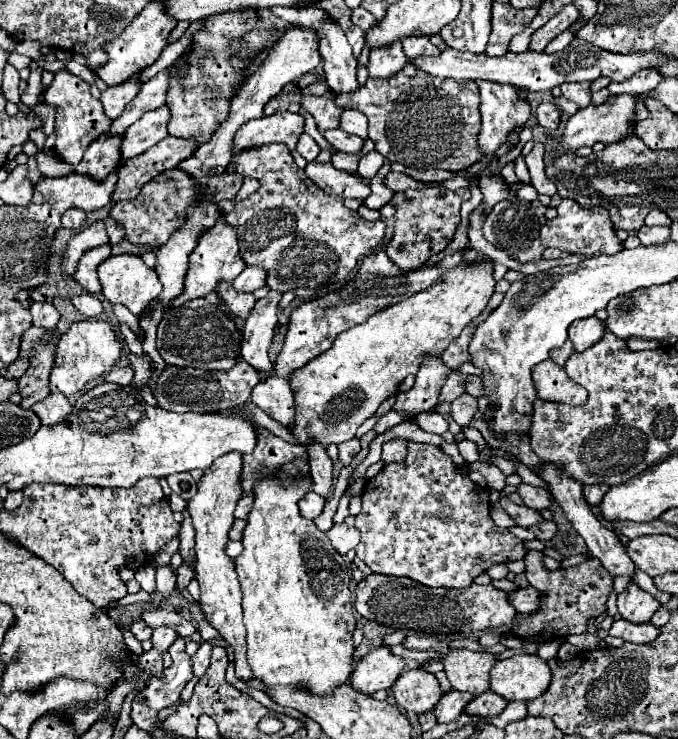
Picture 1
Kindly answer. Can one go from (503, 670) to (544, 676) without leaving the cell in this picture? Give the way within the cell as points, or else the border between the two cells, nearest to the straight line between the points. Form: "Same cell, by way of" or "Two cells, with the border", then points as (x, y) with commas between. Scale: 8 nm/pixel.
Same cell, by way of (522, 679)

